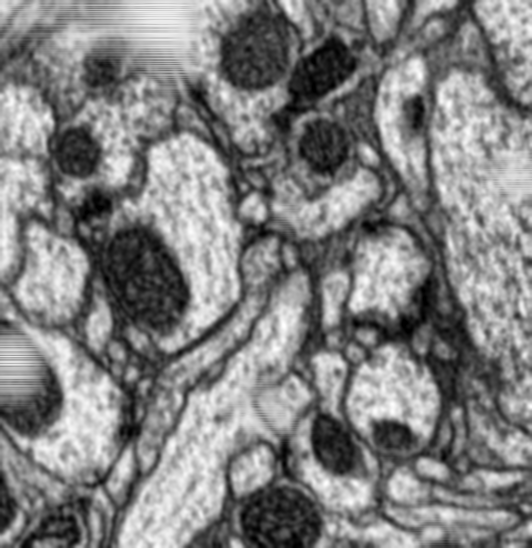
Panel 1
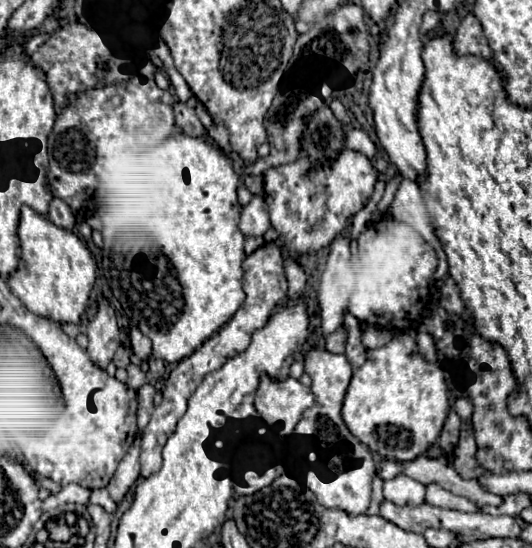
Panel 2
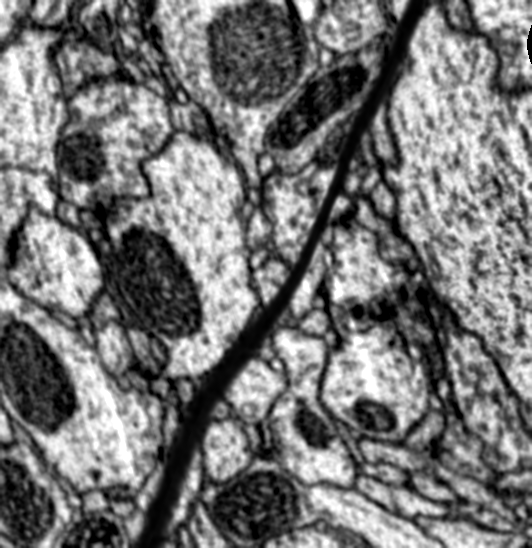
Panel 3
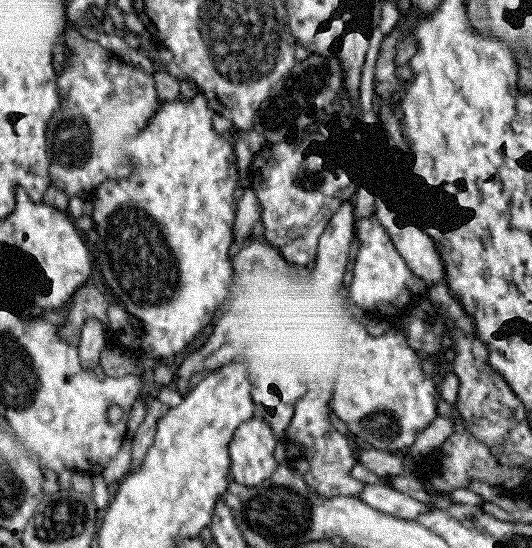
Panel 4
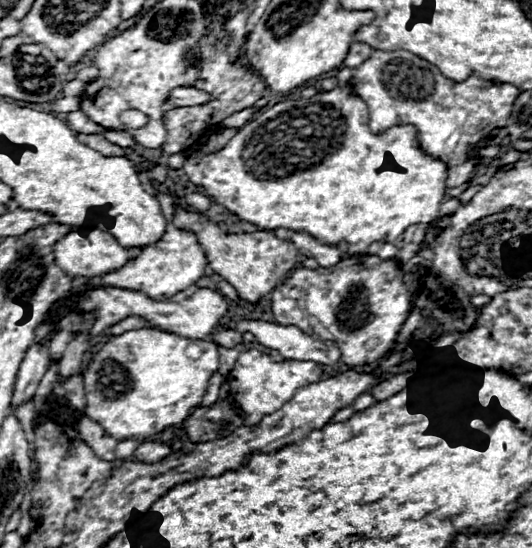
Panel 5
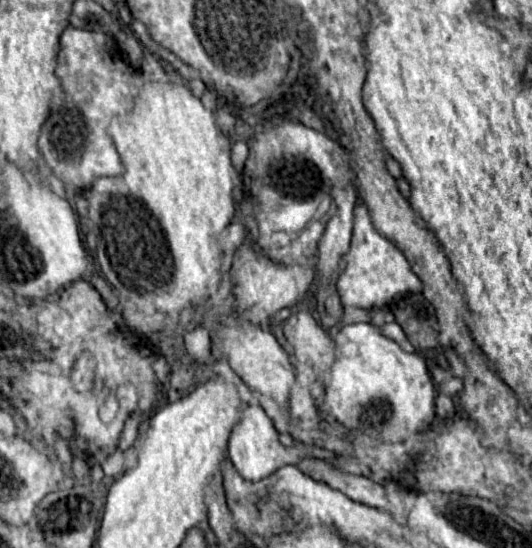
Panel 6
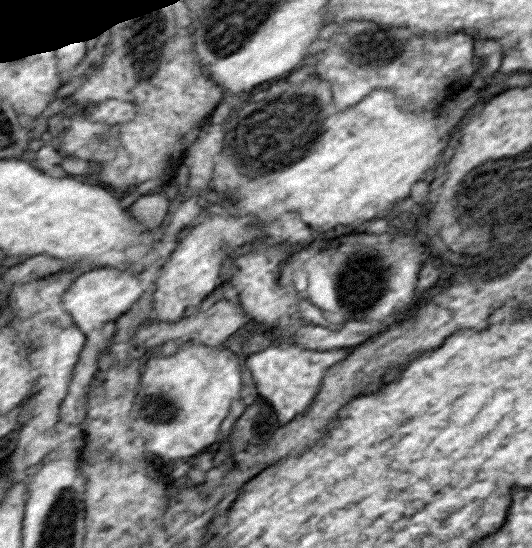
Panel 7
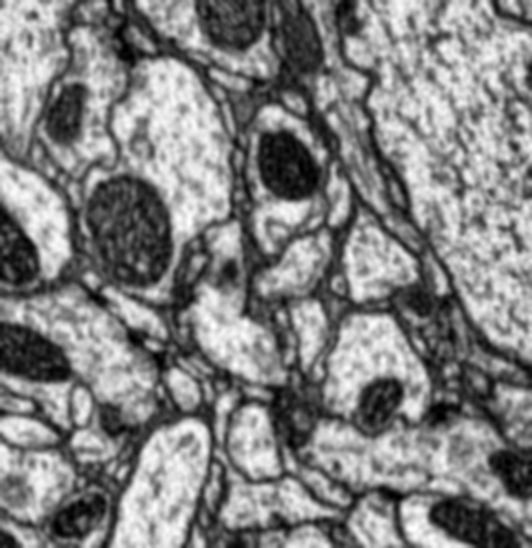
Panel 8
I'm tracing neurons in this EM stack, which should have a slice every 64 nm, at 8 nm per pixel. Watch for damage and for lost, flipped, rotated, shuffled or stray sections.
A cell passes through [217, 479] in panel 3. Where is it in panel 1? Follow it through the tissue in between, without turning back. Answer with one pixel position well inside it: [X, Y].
[252, 472]

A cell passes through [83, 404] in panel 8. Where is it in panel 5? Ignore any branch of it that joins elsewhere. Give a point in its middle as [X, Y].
[190, 97]

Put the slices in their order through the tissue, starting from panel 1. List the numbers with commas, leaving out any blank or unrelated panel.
1, 2, 3, 4, 5, 6, 7, 8

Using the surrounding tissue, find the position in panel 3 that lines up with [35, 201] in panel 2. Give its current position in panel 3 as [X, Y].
[45, 209]

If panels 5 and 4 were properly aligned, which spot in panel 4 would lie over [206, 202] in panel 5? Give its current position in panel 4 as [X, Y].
[202, 331]

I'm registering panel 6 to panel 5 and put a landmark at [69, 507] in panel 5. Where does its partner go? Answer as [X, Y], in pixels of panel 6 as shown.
[496, 459]

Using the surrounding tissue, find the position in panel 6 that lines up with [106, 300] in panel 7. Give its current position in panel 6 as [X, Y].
[258, 437]

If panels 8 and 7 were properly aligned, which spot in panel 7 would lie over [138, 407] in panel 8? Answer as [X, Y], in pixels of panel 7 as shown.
[116, 170]

